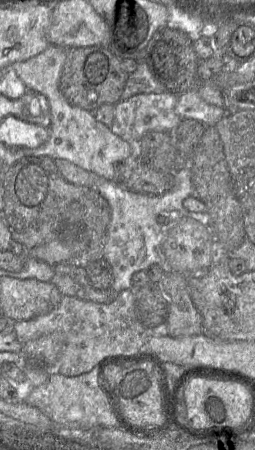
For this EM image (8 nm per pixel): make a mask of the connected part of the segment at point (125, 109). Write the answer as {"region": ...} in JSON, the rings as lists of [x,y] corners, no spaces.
{"region":[[[172,92],[137,94],[115,104],[111,131],[136,144],[148,131],[174,132],[181,122],[175,113],[178,96]]]}

